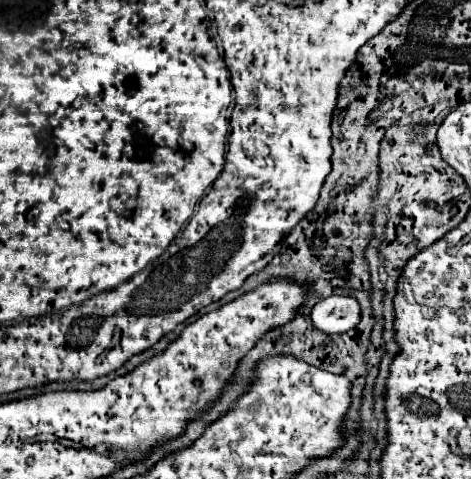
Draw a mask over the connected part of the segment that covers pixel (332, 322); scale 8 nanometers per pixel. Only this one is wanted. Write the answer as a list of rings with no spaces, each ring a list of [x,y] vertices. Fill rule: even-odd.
[[[331,295],[311,309],[315,329],[325,333],[345,333],[359,323],[359,303],[353,297]]]

